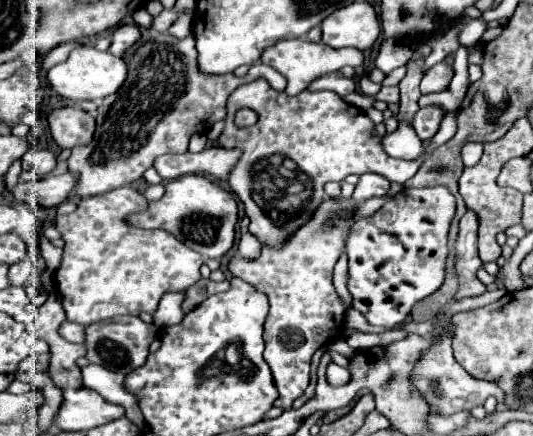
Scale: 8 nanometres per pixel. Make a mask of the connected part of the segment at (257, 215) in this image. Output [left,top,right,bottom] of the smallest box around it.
[219,80,456,248]

